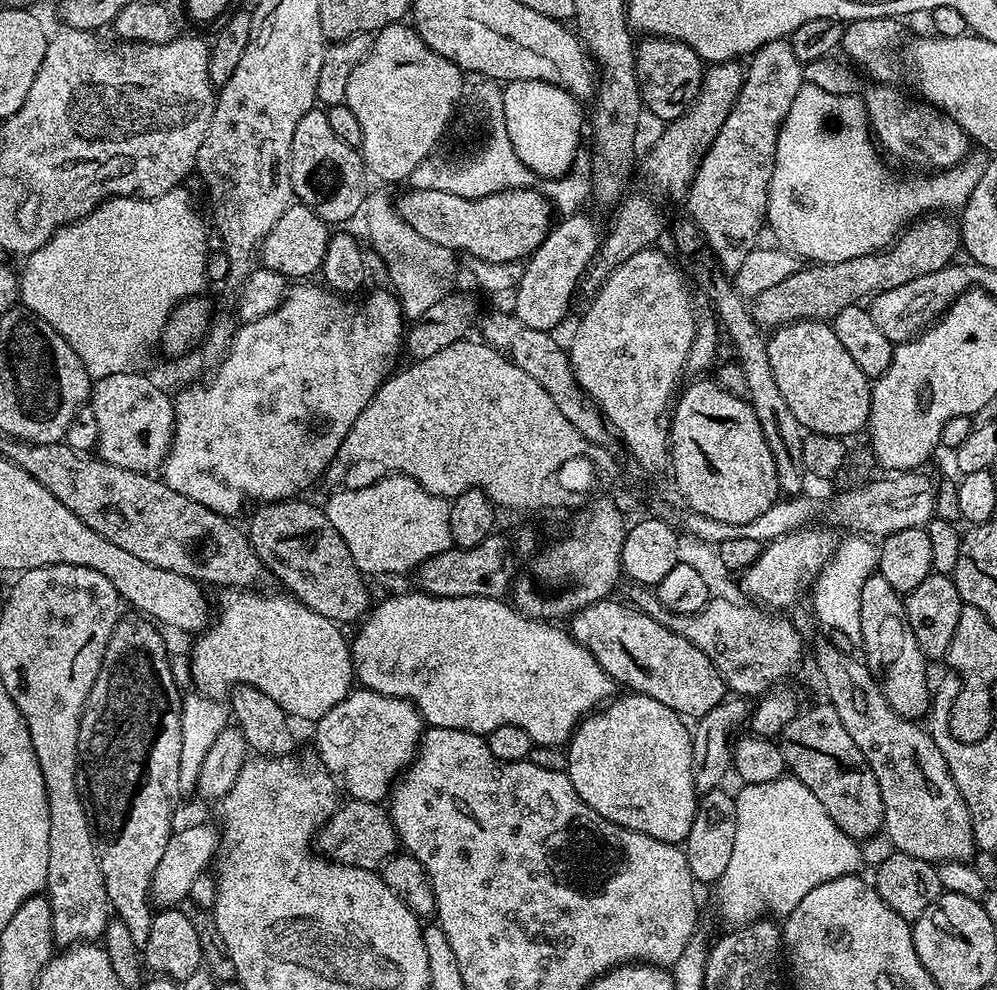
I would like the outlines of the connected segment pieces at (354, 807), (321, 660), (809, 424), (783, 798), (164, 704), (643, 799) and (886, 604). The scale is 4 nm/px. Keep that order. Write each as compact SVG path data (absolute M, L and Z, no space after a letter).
M345 799L337 807L318 832L318 844L325 848L331 859L337 864L353 864L355 868L379 869L398 851L396 827L392 821L392 813L383 803L375 804L365 800Z
M229 588L221 591L220 595L220 613L215 613L214 619L209 623L208 627L203 629L195 637L196 645L192 648L192 672L205 684L208 688L220 692L229 687L230 682L235 684L252 684L262 693L269 695L287 713L289 717L297 716L300 720L309 720L315 722L321 716L325 716L334 706L338 706L338 702L342 702L348 697L348 693L354 688L354 669L352 666L352 650L349 641L344 640L341 625L335 620L327 620L322 614L318 614L314 610L310 610L302 601L297 600L291 594L283 594L284 596L263 596L260 590L241 590L238 588Z
M799 320L797 324L786 324L775 329L767 337L768 361L770 370L774 370L774 382L778 382L778 390L782 390L782 398L786 398L786 406L798 418L800 427L809 433L830 434L852 438L855 432L863 433L868 427L868 415L872 409L872 384L870 377L858 370L854 358L846 354L846 346L838 342L838 334L831 323L823 320Z
M785 774L774 782L761 784L744 784L741 792L735 793L736 824L734 848L725 873L714 884L716 904L720 912L729 920L729 925L743 926L763 920L768 912L777 912L780 918L788 915L814 890L814 886L822 886L822 882L830 882L839 876L850 876L861 871L865 863L861 845L852 840L822 810L822 802L814 798L814 794L791 774Z
M124 618L113 627L105 652L100 657L97 676L84 700L76 750L76 786L80 799L84 801L88 827L95 837L96 861L104 879L108 903L118 919L126 922L130 938L134 938L138 946L143 946L148 937L154 915L149 900L152 874L162 860L168 837L174 831L171 816L182 796L178 788L182 753L182 689L176 685L176 676L168 661L168 648L160 637L161 629L155 623L144 623L148 624L136 625Z
M617 695L616 704L601 707L577 724L566 748L566 775L578 798L582 798L590 810L602 814L602 818L655 840L683 845L698 809L698 793L692 773L692 732L689 725L688 728L684 725L687 724L685 717L662 706L662 702L649 696L627 695Z
M873 574L862 584L860 607L862 626L858 644L859 647L864 647L862 656L868 665L868 671L873 677L882 681L885 698L900 716L927 717L930 712L930 684L928 688L930 664L903 615L904 600L901 593L896 592L894 586L886 582L886 578Z

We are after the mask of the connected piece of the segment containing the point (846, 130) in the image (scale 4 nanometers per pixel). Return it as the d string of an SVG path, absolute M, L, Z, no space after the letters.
M809 83L803 84L798 90L798 95L794 98L794 102L790 102L790 110L784 119L784 126L778 134L778 142L776 143L776 161L774 162L774 174L772 181L768 187L768 214L766 217L767 227L772 227L772 232L777 236L779 243L783 245L791 253L803 258L808 262L818 264L833 264L834 262L846 262L846 258L858 258L865 256L871 252L879 252L881 248L888 247L905 228L909 227L913 222L919 221L921 218L927 217L929 214L944 214L947 208L955 208L960 210L971 196L971 192L975 188L975 184L979 180L981 173L981 165L968 164L969 162L961 162L955 167L945 168L937 171L937 176L908 176L905 180L899 180L896 176L888 176L888 172L884 169L884 164L880 161L877 145L874 143L874 132L869 123L869 105L863 104L859 100L860 96L851 94L843 96L842 94L830 93L827 90L819 89L818 86Z

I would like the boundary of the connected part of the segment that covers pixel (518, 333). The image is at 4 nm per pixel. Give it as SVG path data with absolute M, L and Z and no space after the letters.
M490 313L485 319L481 319L481 337L493 348L504 351L518 368L524 370L531 378L534 378L556 403L560 413L592 444L601 443L604 432L602 424L602 413L593 404L588 404L584 390L578 387L572 370L572 362L567 349L560 346L559 342L549 332L534 330L521 323L515 315Z

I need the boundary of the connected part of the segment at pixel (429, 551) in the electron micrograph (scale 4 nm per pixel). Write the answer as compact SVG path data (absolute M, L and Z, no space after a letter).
M408 478L403 482L404 492L396 489L394 481L384 480L380 488L372 488L369 492L336 492L329 498L328 504L326 503L328 520L334 526L334 530L342 534L342 542L350 550L361 573L404 572L407 568L412 570L434 554L453 547L448 513L449 501L441 496L433 496L416 480Z

